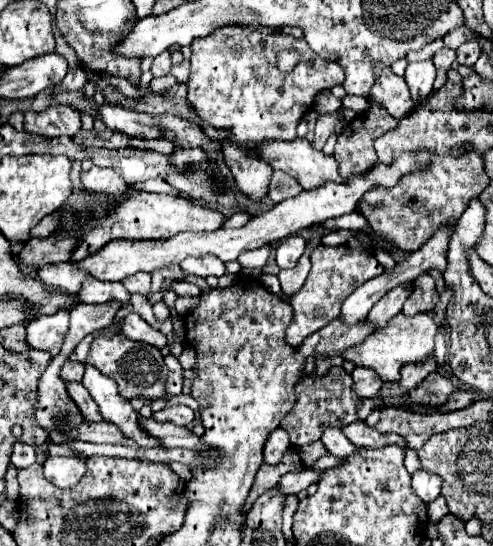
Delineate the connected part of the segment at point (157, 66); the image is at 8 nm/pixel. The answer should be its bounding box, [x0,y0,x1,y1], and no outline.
[152,52,172,76]

